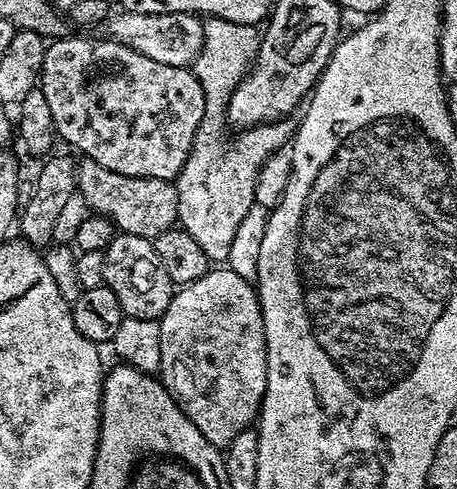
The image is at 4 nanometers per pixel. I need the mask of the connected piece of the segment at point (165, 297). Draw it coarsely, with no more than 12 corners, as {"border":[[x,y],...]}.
{"border":[[116,233],[103,285],[126,317],[162,318],[177,289],[154,241]]}

